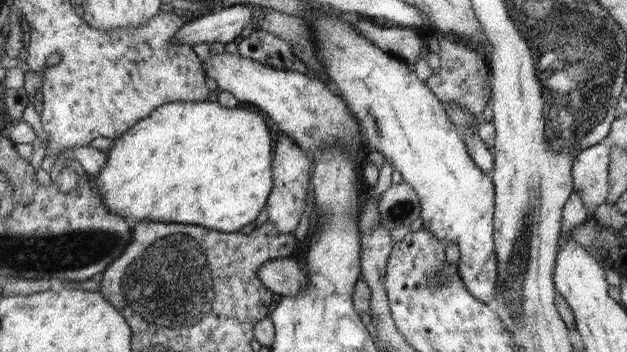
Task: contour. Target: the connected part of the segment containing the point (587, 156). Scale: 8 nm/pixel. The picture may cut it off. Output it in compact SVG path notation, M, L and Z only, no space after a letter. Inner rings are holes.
M604 138L600 144L581 150L572 161L574 191L585 204L588 219L595 219L594 209L608 198L610 147L610 140Z

